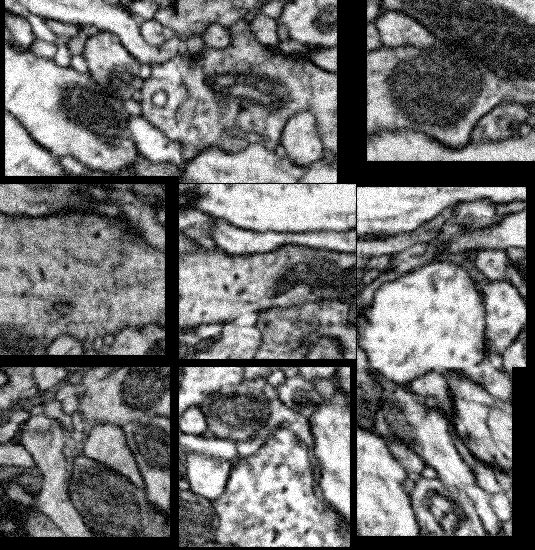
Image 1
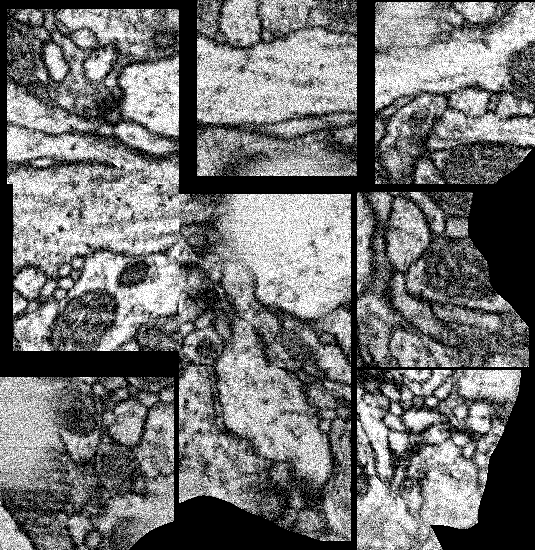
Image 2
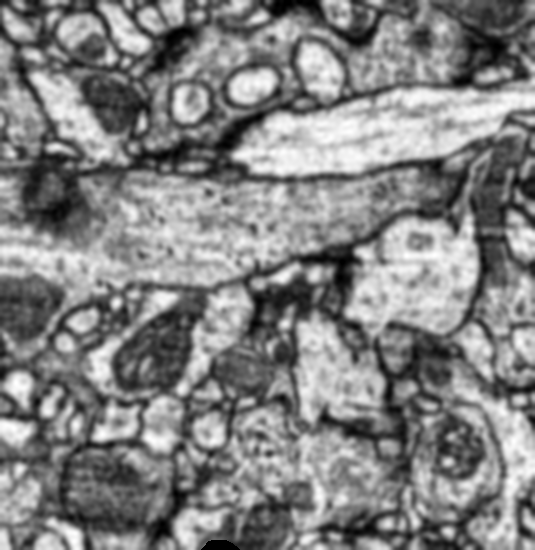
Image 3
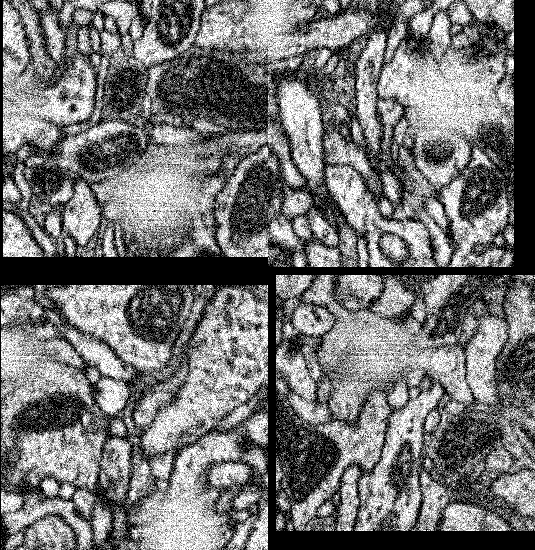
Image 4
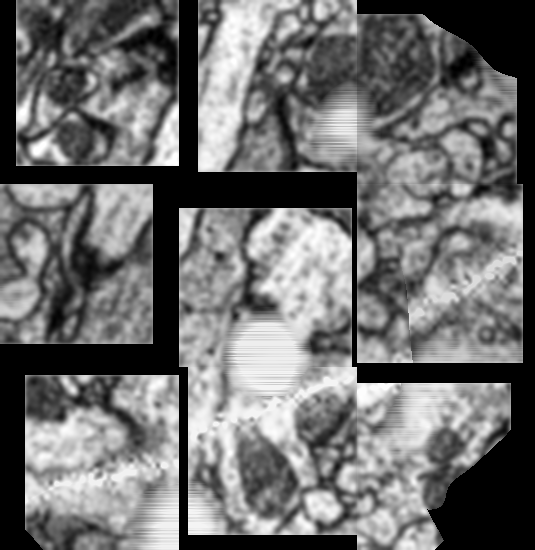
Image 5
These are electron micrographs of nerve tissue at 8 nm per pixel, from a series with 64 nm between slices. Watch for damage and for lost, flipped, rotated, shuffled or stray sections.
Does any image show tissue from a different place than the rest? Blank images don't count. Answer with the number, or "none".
4

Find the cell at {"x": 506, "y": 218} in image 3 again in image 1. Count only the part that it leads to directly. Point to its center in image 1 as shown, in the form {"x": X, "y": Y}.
{"x": 506, "y": 313}

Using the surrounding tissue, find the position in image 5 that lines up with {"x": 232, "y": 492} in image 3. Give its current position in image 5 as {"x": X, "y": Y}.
{"x": 392, "y": 513}

